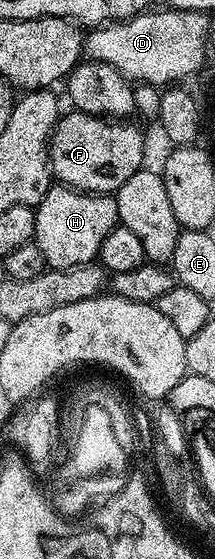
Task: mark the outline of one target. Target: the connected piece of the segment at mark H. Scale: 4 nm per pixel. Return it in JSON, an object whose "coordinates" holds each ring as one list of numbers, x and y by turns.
{"coordinates":[[62,184,52,185,35,207,34,242,41,248,48,267,67,270,94,263,101,252,105,236,118,223,117,204,110,194,84,194]]}

